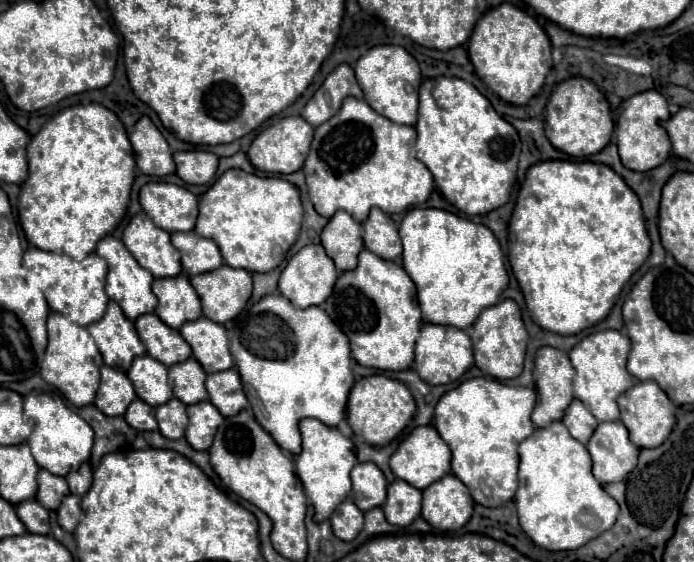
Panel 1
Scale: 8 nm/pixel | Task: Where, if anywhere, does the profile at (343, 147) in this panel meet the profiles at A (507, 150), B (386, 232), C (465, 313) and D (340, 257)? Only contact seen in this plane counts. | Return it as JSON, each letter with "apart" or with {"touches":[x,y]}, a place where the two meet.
{"A":{"touches":[420,160]},"B":{"touches":[380,209]},"C":{"touches":[413,207]},"D":{"touches":[348,213]}}

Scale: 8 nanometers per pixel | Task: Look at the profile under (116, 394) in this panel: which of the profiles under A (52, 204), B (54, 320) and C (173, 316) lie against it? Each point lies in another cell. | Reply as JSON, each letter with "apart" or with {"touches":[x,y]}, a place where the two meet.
{"A":"apart","B":{"touches":[99,383]},"C":"apart"}

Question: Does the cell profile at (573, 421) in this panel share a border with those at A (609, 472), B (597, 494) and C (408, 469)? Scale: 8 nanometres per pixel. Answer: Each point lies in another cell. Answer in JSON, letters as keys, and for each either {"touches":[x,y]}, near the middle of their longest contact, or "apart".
{"A":{"touches":[592,433]},"B":{"touches":[570,433]},"C":"apart"}

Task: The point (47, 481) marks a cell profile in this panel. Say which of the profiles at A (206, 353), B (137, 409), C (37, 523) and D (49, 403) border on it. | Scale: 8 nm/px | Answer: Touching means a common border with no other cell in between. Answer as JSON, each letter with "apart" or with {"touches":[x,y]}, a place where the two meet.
{"A":"apart","B":"apart","C":{"touches":[42,504]},"D":{"touches":[52,472]}}

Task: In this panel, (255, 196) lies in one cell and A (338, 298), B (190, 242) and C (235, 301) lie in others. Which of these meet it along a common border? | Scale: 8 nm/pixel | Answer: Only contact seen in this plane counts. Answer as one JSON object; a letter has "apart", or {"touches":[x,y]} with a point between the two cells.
{"A":"apart","B":{"touches":[212,241]},"C":{"touches":[237,267]}}

